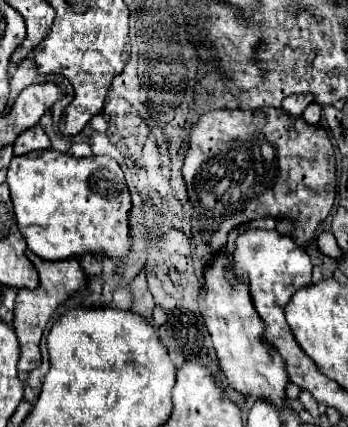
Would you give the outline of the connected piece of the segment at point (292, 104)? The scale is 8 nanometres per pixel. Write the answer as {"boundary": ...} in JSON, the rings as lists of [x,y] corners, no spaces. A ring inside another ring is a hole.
{"boundary":[[[311,92],[287,96],[287,98],[283,100],[283,108],[285,108],[285,112],[289,112],[291,116],[301,116],[301,112],[303,112],[313,100],[315,100],[315,96],[311,96]]]}

